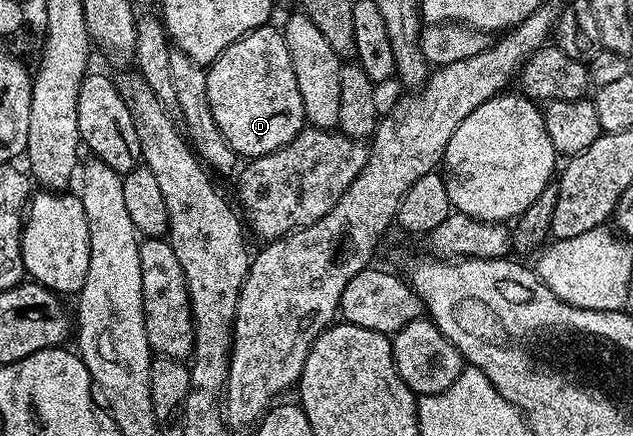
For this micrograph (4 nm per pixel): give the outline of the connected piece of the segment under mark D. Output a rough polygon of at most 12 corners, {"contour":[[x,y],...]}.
{"contour":[[278,26],[206,68],[221,137],[248,160],[305,127]]}

